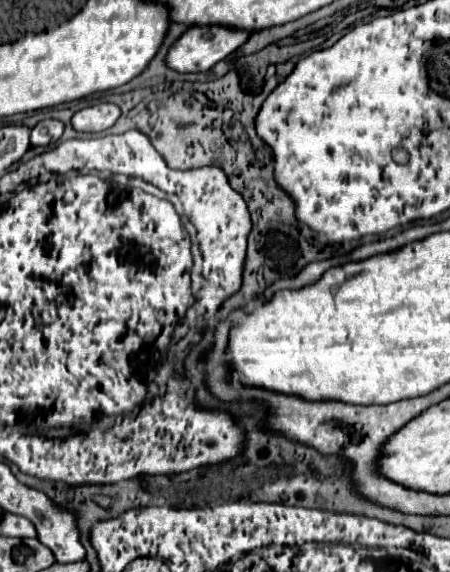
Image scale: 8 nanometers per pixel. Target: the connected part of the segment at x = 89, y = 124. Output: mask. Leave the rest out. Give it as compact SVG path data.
M96 104L78 110L72 116L72 128L76 132L102 132L108 130L120 118L120 110L116 104Z

